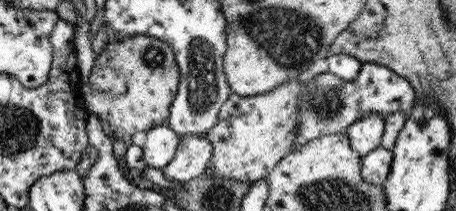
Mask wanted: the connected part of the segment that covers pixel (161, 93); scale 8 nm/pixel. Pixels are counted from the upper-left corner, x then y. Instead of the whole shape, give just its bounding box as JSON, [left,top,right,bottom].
[81,35,179,143]

